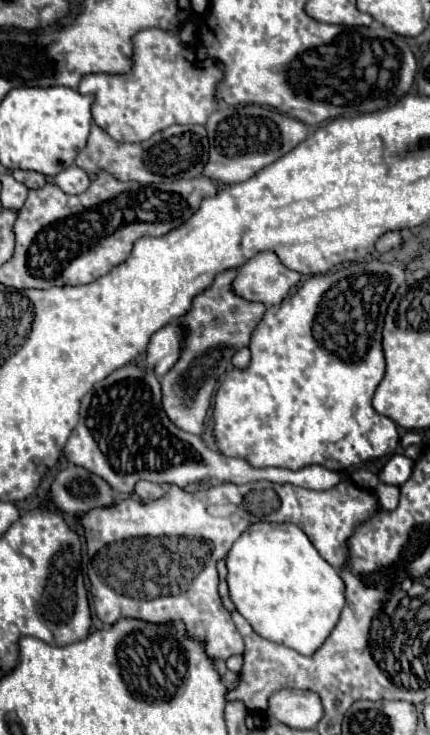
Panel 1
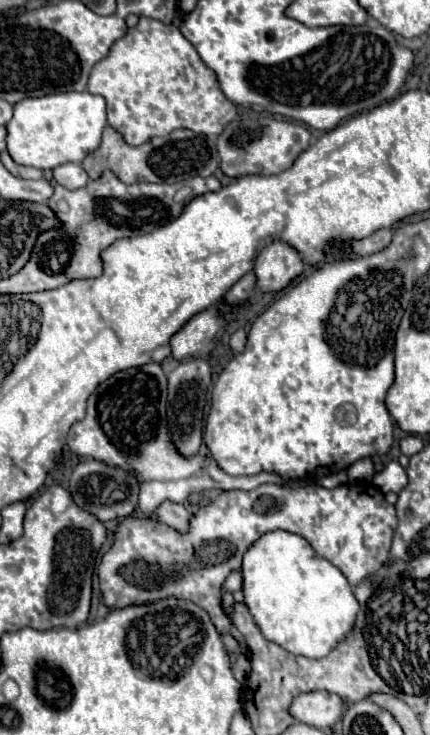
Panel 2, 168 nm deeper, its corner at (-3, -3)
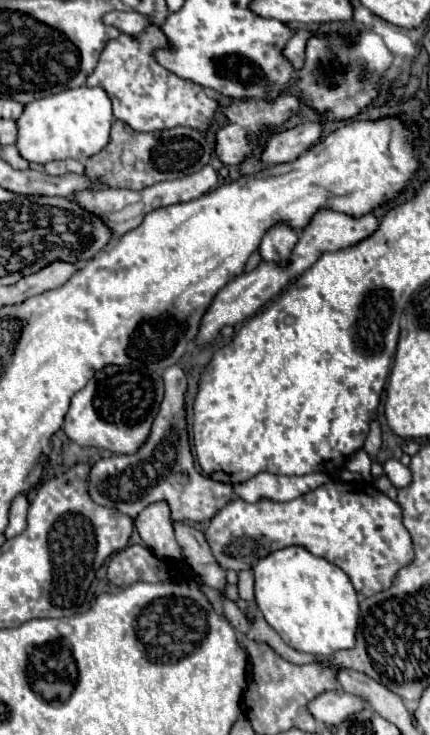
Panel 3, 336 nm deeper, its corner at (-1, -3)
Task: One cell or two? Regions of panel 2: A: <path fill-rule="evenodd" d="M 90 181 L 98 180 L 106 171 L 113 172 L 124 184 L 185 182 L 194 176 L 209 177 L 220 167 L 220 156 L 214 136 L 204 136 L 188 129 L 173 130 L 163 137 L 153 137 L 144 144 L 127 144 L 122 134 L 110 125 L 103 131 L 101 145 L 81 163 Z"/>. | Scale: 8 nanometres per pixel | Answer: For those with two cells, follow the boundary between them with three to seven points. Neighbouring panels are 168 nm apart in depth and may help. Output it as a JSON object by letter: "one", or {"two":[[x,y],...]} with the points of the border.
{"A":"one"}

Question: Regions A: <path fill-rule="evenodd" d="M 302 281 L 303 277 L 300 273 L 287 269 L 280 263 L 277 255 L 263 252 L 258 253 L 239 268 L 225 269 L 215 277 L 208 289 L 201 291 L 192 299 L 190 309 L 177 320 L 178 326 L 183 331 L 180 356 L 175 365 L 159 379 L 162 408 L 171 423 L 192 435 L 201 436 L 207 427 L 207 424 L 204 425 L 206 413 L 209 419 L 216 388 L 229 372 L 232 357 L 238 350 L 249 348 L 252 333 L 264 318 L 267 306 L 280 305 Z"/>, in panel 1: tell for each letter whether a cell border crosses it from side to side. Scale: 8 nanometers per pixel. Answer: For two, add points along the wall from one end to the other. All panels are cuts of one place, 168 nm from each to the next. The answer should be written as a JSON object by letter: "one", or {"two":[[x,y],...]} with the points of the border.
{"A":{"two":[[237,268],[236,274],[230,283],[230,290],[241,298],[262,302],[266,306]]}}

